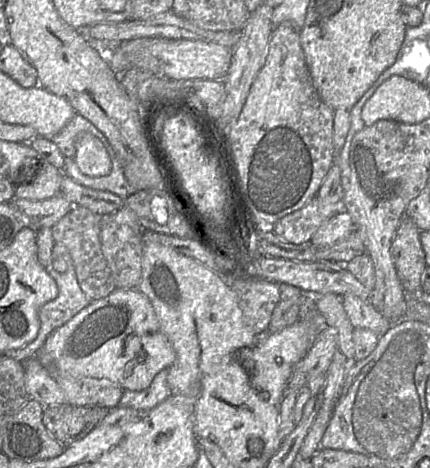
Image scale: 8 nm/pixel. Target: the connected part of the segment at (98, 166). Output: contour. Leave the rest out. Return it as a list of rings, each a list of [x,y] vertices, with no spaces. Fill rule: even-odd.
[[[80,132],[75,142],[74,161],[79,170],[91,177],[109,174],[111,161],[100,140],[87,132]]]

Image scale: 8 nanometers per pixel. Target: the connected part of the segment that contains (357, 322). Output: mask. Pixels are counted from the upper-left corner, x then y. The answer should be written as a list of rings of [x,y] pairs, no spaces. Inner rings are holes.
[[[351,293],[343,296],[343,306],[354,328],[369,329],[379,337],[385,334],[391,323],[372,303]]]

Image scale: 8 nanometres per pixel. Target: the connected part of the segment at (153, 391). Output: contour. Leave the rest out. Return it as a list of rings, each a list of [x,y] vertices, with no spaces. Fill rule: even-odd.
[[[168,368],[161,370],[143,390],[124,390],[118,406],[138,410],[154,408],[171,395],[168,373]]]

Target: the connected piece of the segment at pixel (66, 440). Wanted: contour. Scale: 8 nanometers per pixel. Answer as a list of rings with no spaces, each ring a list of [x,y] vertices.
[[[68,403],[44,407],[43,424],[64,447],[84,438],[110,409],[104,406],[75,406]]]

